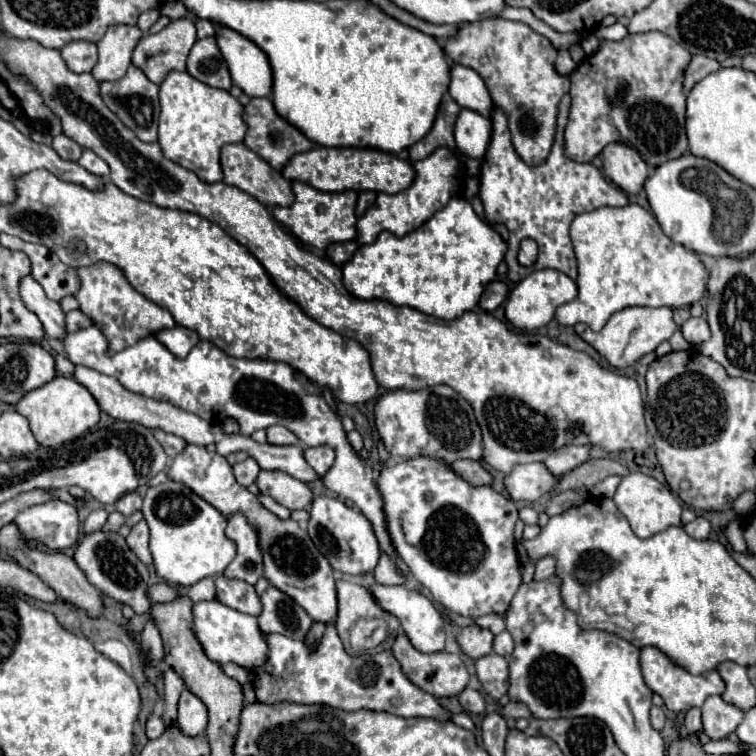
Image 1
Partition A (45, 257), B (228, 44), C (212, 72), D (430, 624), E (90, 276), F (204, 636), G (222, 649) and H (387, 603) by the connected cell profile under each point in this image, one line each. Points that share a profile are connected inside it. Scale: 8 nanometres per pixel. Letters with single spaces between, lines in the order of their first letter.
A
B
C
D H
E
F G

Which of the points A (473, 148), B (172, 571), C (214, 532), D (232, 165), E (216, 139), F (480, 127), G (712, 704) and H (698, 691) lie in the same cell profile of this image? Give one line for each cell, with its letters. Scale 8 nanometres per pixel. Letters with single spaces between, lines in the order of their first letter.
A F
B C
D
E
G
H

